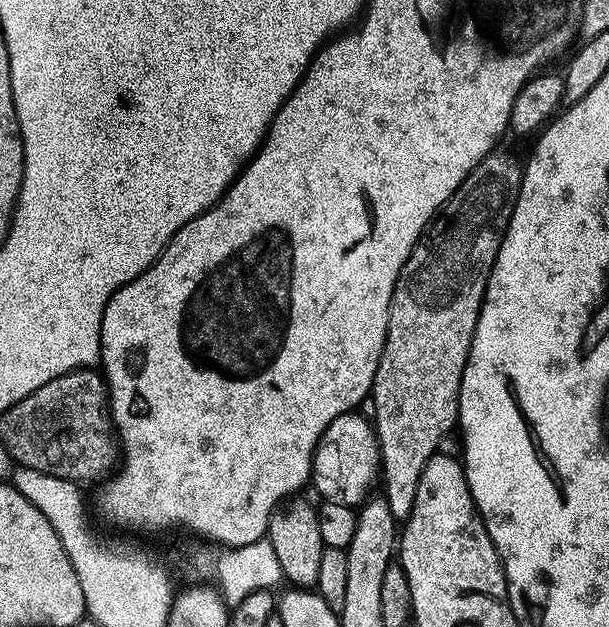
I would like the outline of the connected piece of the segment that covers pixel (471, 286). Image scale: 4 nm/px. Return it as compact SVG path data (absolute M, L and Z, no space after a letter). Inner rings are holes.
M496 149L492 151L491 154L485 156L485 158L472 169L469 173L469 177L465 177L463 184L451 194L450 199L443 204L441 210L436 214L427 230L420 235L419 239L415 242L415 247L411 251L411 256L405 261L405 265L397 277L397 285L391 294L391 304L389 305L389 313L387 314L387 336L385 337L385 345L383 346L383 352L379 358L377 373L375 374L375 380L371 386L369 396L369 403L375 406L373 426L375 428L375 436L379 439L381 487L383 483L382 498L389 505L389 509L393 513L393 517L396 521L405 521L411 515L413 501L417 497L417 481L421 481L421 473L425 469L425 465L440 450L439 442L441 442L451 430L453 432L456 430L459 421L459 386L463 380L463 370L467 364L467 354L471 348L471 338L473 337L475 326L479 320L479 311L483 308L483 295L487 291L487 282L489 281L491 270L495 264L499 246L503 240L503 235L507 232L507 226L511 220L515 202L517 201L519 190L523 184L524 170L525 167L522 162L518 163L509 152L502 151L502 149Z

